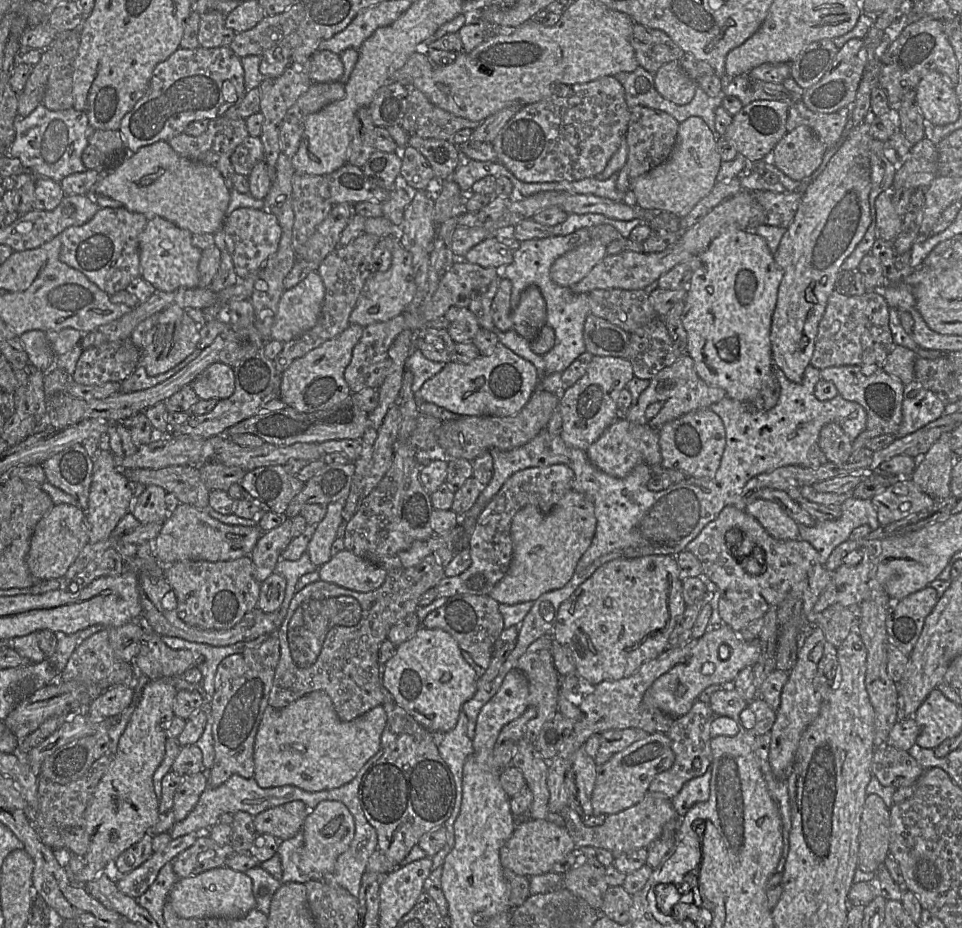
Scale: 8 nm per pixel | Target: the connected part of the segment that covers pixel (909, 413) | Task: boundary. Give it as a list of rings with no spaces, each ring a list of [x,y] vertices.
[[[913,380],[904,386],[902,402],[902,422],[896,437],[903,437],[914,433],[923,426],[940,418],[945,413],[946,402],[932,391],[925,389],[920,382]]]

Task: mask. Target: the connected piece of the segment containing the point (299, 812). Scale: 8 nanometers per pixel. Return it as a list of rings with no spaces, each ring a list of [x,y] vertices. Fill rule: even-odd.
[[[300,800],[269,808],[254,817],[256,832],[270,834],[279,841],[290,839],[302,829],[309,810]]]

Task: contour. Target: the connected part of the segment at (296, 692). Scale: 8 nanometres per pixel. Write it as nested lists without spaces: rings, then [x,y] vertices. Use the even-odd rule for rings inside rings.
[[[431,554],[416,566],[388,571],[382,586],[374,591],[357,592],[321,579],[298,591],[277,630],[280,659],[269,694],[269,705],[284,708],[310,692],[322,690],[329,695],[343,721],[354,720],[372,708],[383,705],[384,695],[379,683],[380,645],[387,639],[390,628],[408,614],[416,612],[420,597],[430,588],[436,588],[444,577],[445,568]]]

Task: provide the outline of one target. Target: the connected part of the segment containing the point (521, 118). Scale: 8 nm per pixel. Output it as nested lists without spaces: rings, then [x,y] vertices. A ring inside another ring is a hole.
[[[614,76],[559,86],[546,98],[522,107],[491,143],[498,161],[527,183],[578,181],[601,173],[618,150],[630,121],[625,90]]]

